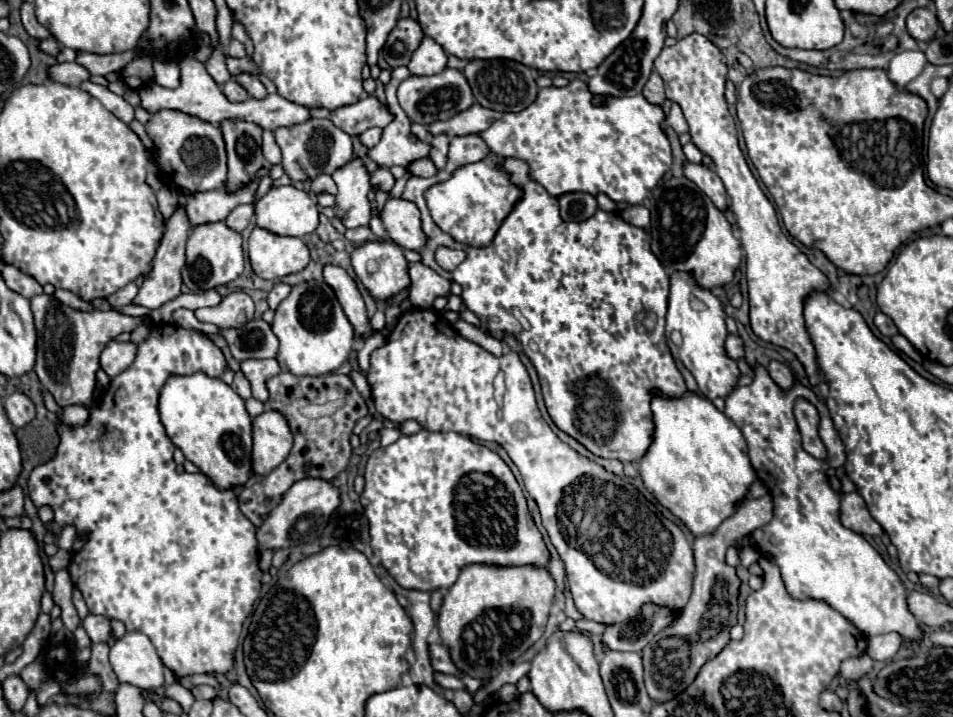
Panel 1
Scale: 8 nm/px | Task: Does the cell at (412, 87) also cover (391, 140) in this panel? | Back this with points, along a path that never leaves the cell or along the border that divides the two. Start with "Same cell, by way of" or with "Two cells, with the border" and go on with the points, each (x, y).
Two cells, with the border (411, 74), (397, 88), (398, 103), (409, 117), (411, 124)

